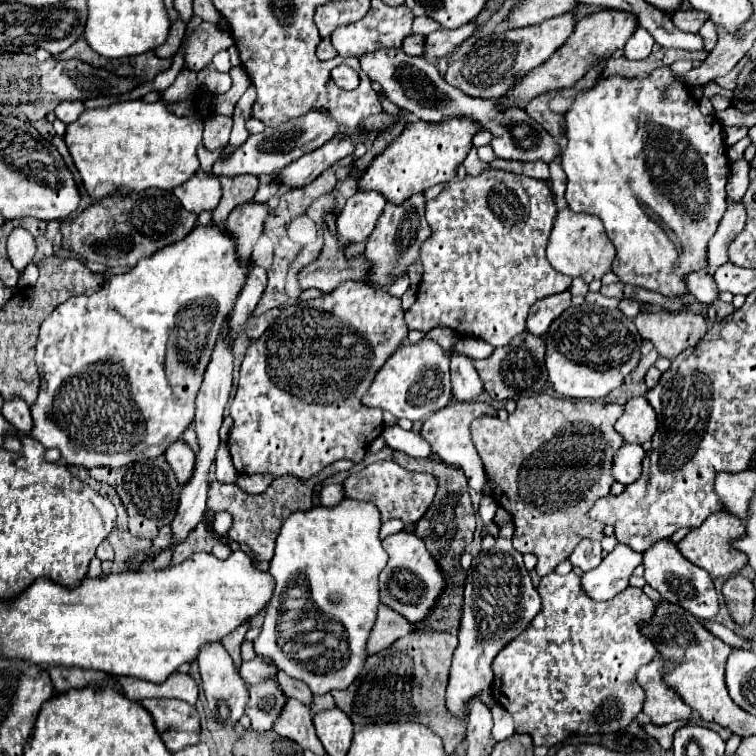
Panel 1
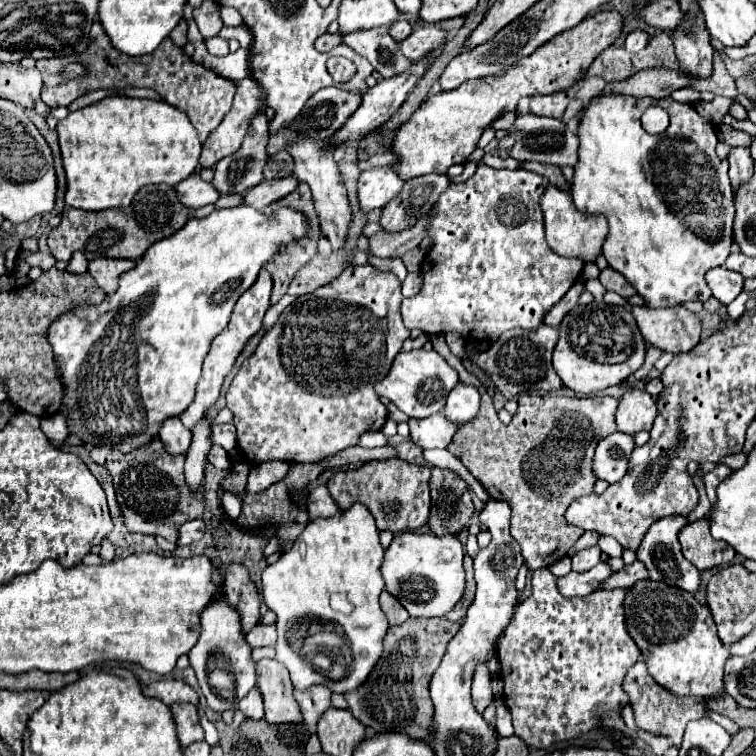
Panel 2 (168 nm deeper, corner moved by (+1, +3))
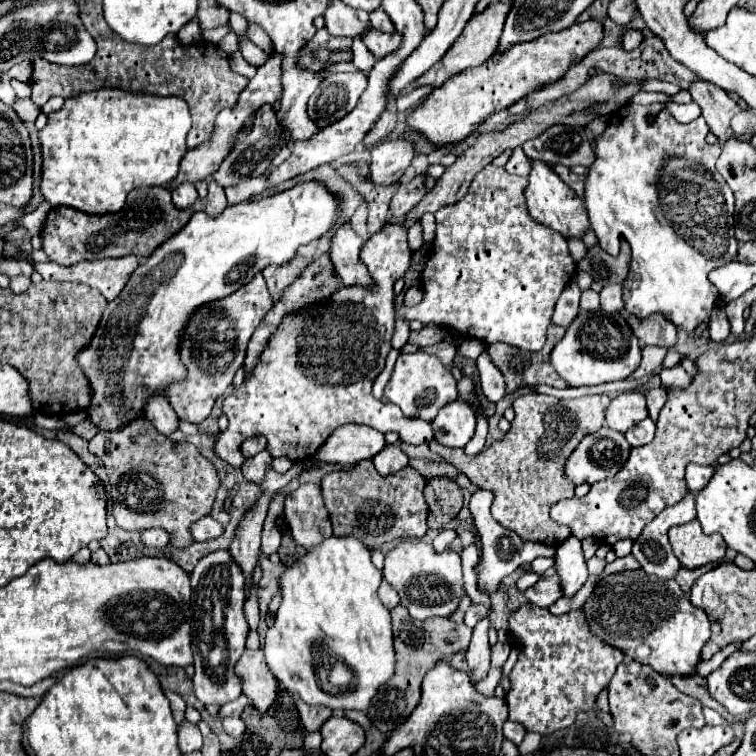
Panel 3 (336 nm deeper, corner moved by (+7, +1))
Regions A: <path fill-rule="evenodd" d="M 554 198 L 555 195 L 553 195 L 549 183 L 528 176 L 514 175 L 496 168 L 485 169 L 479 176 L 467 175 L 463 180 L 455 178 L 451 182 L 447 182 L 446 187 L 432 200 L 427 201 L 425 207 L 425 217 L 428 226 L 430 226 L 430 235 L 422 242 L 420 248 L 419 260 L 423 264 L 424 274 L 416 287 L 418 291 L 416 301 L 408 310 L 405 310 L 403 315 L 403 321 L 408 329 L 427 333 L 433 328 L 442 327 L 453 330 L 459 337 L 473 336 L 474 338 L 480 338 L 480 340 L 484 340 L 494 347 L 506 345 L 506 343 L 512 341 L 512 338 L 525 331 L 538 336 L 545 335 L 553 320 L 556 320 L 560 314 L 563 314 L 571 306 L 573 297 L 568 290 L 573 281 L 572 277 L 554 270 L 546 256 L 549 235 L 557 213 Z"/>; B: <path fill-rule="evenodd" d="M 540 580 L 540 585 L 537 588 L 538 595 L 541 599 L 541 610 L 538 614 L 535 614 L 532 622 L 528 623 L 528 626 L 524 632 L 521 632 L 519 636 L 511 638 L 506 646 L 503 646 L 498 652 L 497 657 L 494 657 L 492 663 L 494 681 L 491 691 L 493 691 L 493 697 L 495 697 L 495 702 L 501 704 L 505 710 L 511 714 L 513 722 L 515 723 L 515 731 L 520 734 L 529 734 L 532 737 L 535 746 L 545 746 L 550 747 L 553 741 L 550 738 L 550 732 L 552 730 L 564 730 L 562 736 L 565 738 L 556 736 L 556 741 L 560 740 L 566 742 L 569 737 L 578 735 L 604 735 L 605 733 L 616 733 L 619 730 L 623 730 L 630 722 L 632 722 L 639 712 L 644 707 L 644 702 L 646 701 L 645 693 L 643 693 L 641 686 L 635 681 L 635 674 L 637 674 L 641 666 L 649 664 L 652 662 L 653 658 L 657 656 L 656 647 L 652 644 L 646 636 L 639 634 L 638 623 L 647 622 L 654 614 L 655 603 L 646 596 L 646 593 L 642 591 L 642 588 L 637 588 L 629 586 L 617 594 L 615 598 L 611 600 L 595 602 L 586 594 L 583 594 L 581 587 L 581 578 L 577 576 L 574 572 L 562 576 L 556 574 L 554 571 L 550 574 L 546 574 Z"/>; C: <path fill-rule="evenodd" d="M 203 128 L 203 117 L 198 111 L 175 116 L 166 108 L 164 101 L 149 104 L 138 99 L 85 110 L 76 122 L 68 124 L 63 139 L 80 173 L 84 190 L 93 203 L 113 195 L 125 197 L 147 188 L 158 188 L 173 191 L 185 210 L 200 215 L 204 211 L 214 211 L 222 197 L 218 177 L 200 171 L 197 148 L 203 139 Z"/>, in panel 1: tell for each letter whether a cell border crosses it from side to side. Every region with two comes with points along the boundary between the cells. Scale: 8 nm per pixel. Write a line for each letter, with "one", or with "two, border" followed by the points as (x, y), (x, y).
A: two, border (567, 290), (538, 300), (528, 311), (525, 322), (526, 330)
B: one
C: two, border (199, 171), (188, 180), (177, 185), (173, 190)

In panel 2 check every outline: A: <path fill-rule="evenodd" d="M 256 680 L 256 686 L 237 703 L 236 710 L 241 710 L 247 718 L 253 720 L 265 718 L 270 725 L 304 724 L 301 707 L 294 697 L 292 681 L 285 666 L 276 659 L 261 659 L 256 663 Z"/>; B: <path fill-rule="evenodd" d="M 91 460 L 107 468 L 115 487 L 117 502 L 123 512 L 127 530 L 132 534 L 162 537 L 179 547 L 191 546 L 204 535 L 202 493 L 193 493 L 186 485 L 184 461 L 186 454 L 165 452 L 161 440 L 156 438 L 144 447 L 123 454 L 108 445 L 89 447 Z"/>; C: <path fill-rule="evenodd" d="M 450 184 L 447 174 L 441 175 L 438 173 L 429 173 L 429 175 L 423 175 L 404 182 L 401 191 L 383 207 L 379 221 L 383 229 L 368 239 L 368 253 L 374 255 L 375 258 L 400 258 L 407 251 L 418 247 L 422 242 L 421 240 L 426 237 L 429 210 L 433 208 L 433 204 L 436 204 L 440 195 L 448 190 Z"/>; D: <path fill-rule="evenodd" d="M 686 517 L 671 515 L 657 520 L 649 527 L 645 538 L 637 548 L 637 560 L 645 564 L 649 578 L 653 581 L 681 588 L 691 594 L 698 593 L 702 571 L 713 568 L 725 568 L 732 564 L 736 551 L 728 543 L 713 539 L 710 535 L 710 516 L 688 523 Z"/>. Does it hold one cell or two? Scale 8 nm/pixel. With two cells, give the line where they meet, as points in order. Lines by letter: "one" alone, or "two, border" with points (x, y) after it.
A: two, border (256, 685), (262, 695), (264, 717)
B: two, border (199, 518), (193, 518), (185, 522), (177, 530), (176, 542)
C: two, border (426, 215), (404, 230), (382, 231)
D: two, border (688, 524), (678, 533), (678, 542), (682, 554), (699, 572)

